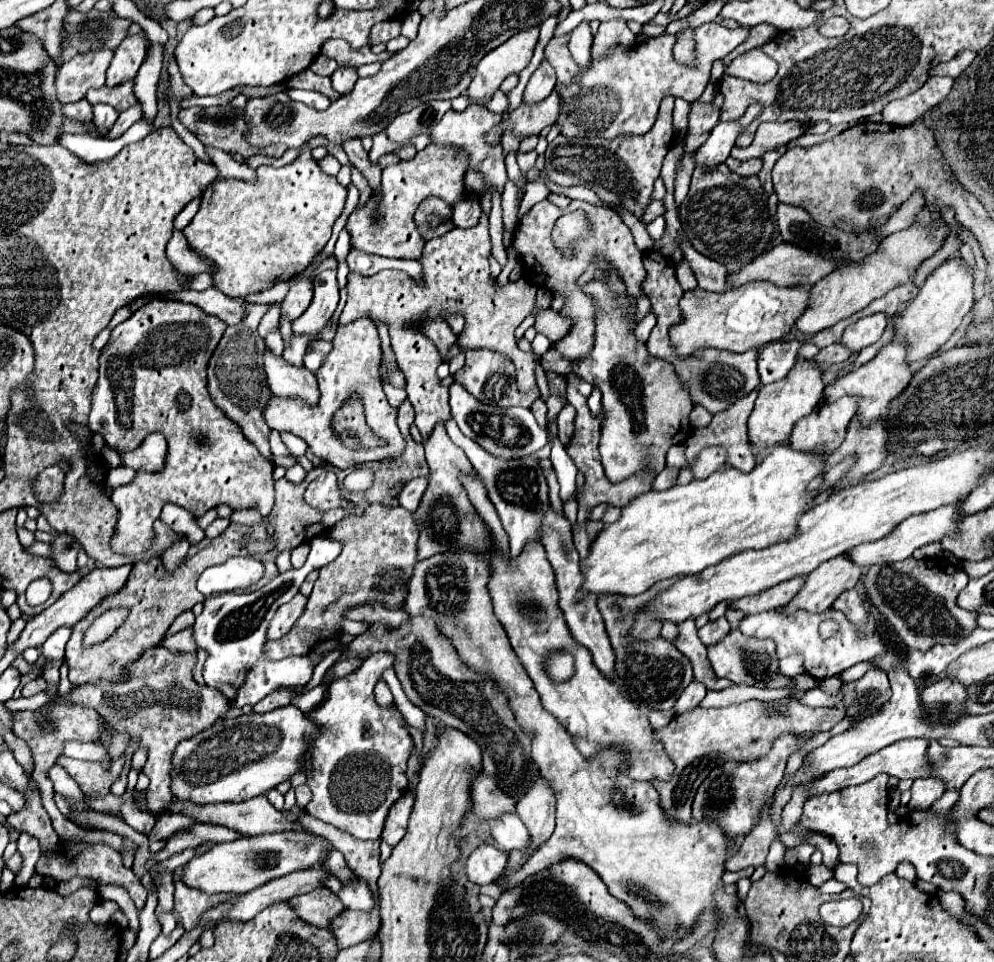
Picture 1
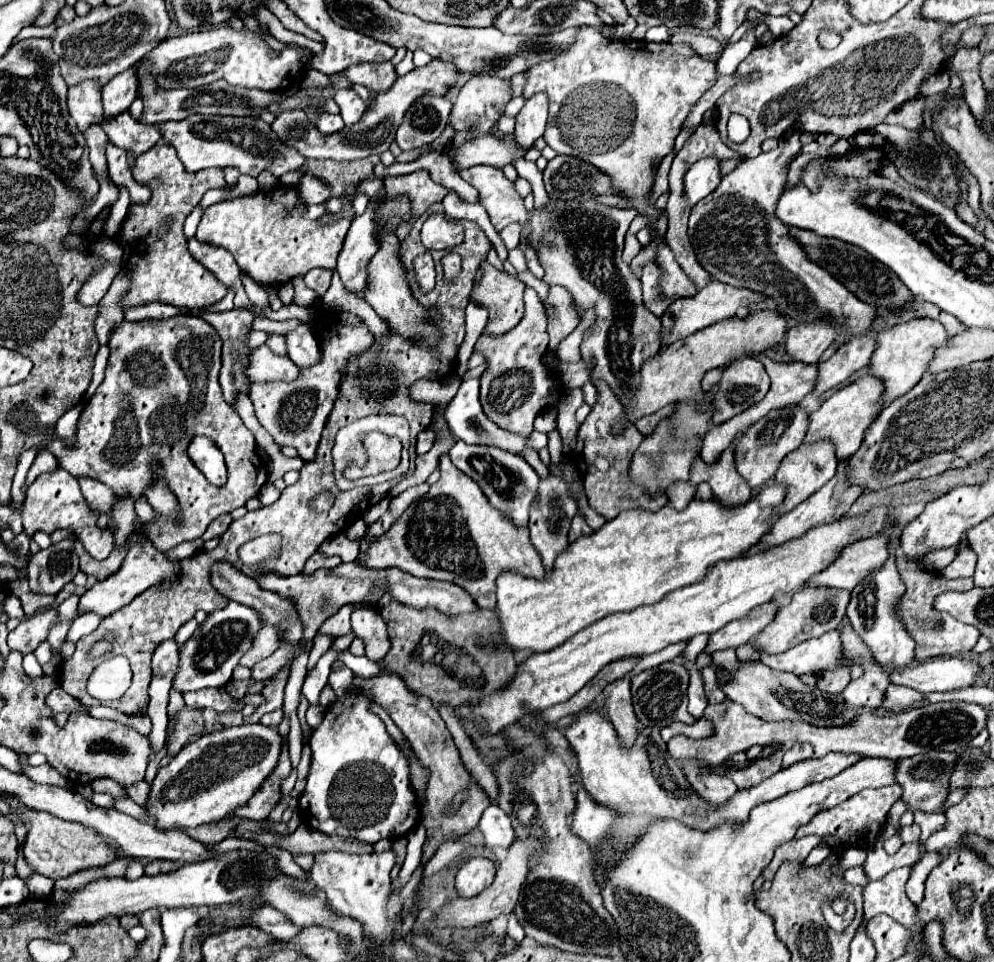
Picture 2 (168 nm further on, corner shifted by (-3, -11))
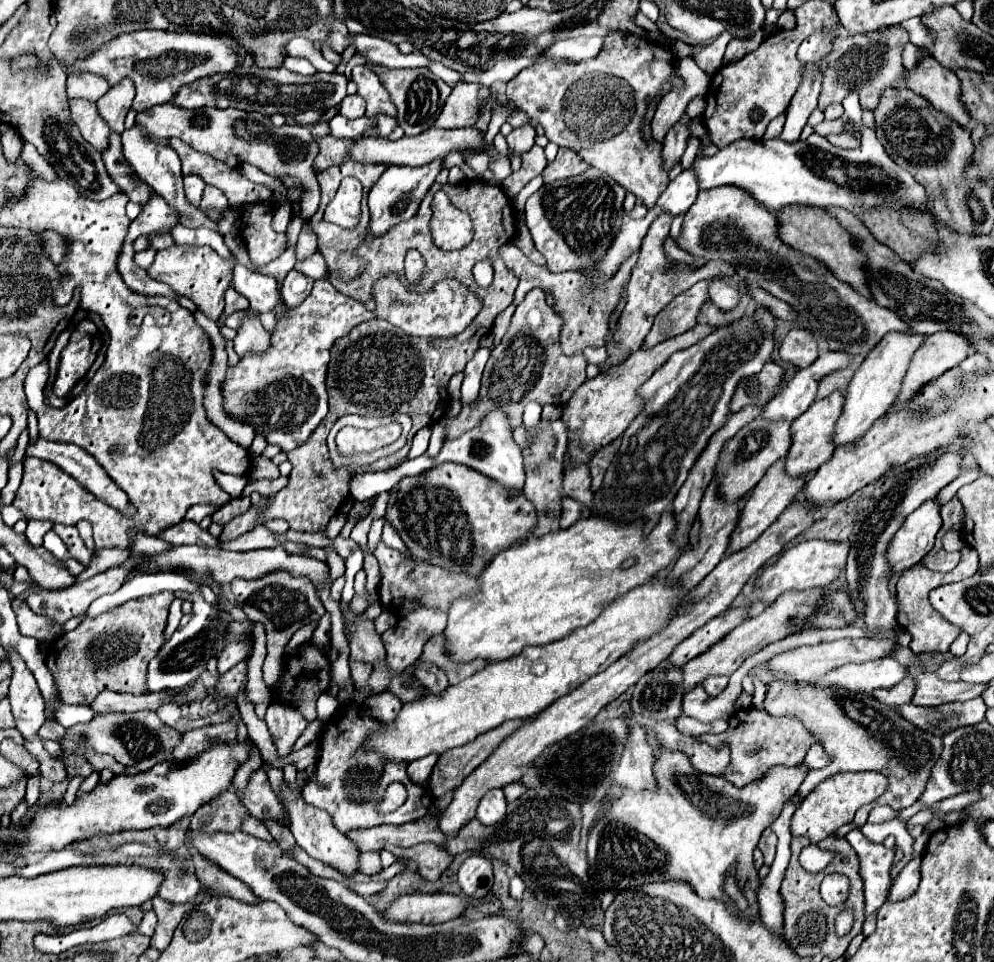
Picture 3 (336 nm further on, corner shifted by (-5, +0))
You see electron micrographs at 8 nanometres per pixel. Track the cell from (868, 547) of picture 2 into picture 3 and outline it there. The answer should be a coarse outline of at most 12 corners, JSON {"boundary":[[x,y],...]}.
{"boundary":[[804,541],[764,569],[772,603],[790,589],[826,587],[846,569],[850,545]]}

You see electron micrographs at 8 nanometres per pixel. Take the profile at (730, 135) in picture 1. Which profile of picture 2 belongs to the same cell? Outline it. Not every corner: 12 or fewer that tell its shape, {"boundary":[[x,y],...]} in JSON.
{"boundary":[[702,158],[684,176],[688,206],[722,180],[718,160]]}

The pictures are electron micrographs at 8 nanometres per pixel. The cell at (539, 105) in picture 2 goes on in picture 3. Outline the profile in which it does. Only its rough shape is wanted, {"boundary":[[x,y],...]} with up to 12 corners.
{"boundary":[[532,123],[516,127],[508,137],[514,155],[534,145],[536,127]]}

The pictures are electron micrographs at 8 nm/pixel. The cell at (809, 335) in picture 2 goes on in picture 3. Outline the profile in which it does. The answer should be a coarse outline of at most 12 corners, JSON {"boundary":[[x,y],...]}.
{"boundary":[[790,329],[780,357],[798,369],[814,363],[818,341],[814,333]]}

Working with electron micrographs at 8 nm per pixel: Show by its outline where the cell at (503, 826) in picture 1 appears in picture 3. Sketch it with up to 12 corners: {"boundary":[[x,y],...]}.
{"boundary":[[492,789],[480,801],[476,817],[484,825],[504,819],[502,789]]}

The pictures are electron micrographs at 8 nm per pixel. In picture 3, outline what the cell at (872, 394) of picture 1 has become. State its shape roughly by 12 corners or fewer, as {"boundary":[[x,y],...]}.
{"boundary":[[844,393],[814,401],[792,423],[788,475],[816,471],[830,439]]}

